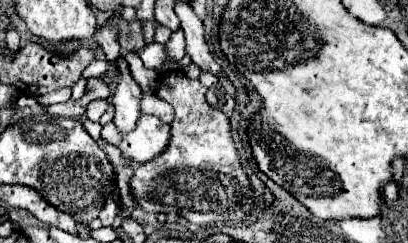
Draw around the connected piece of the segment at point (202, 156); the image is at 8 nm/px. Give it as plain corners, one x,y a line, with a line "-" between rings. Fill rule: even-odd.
180,70
160,74
156,96
174,108
170,142
164,152
134,168
128,186
136,204
146,212
178,214
200,226
220,222
240,224
250,214
254,194
230,138
228,118
218,108
212,108
204,94
206,88
200,80
190,80

